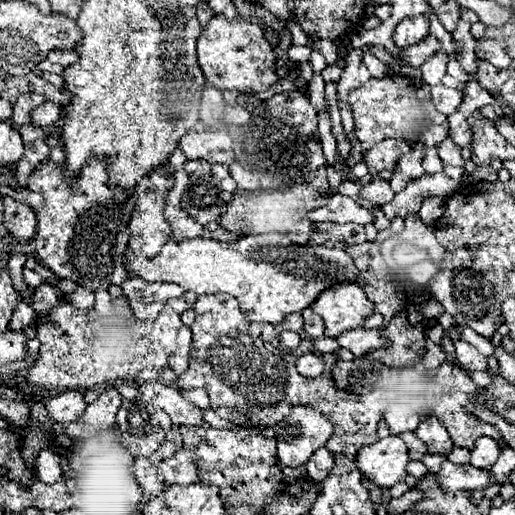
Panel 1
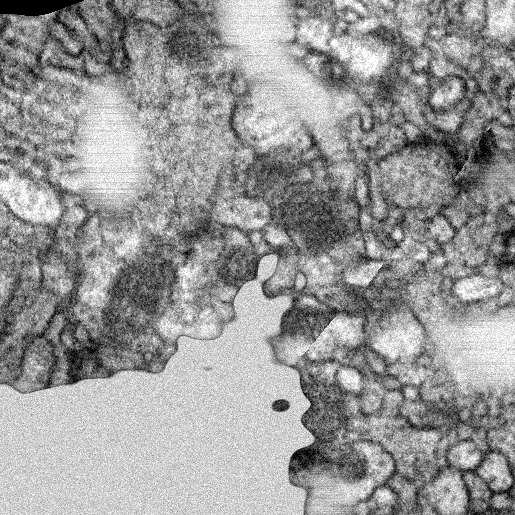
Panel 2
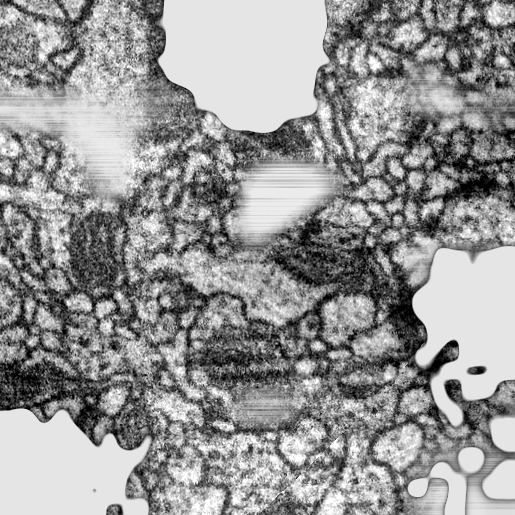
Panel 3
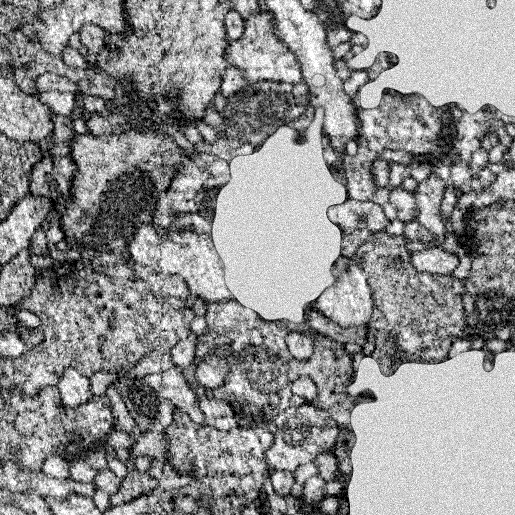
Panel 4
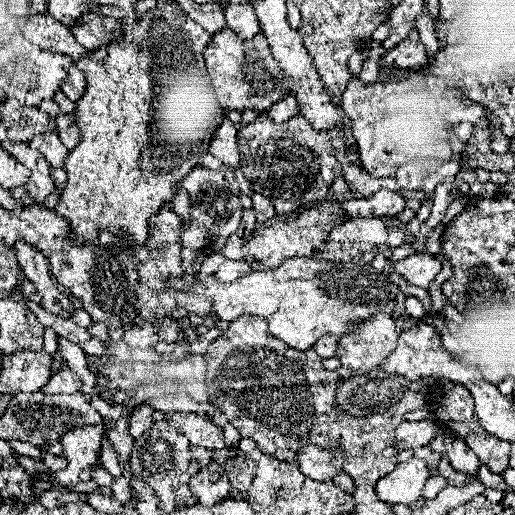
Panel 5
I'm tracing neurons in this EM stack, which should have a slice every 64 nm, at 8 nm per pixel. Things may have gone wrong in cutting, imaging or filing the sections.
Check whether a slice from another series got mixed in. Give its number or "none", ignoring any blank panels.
none

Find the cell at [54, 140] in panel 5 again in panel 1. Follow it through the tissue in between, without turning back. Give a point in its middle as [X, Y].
[25, 105]

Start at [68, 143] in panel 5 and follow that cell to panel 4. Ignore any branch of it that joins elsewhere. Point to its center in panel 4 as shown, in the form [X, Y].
[61, 103]

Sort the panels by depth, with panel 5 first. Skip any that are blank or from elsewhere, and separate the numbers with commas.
5, 3, 1, 2, 4

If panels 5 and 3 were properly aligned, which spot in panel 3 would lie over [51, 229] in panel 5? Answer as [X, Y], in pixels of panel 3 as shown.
[38, 203]

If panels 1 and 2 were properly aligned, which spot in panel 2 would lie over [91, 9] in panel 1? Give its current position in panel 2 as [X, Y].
[127, 75]

